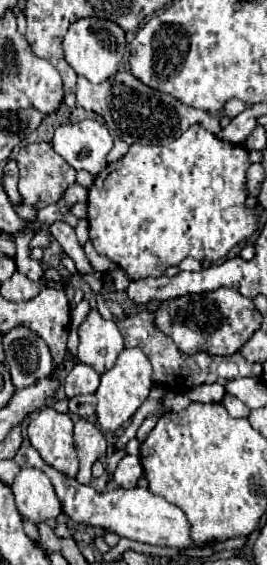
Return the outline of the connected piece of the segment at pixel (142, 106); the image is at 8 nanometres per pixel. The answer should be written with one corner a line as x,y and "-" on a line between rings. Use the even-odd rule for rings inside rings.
118,71
114,77
110,77
104,83
92,85
88,79
78,77
78,87
76,87
76,99
78,105
84,107
86,111
98,113
110,133
126,141
128,145
132,143
142,143
142,145
160,145
160,143
170,143
178,139
190,125
198,123
204,129
218,133
220,119
214,113
194,109
190,105
184,105
182,101
170,97
168,93
150,89
148,85
142,85
130,71

